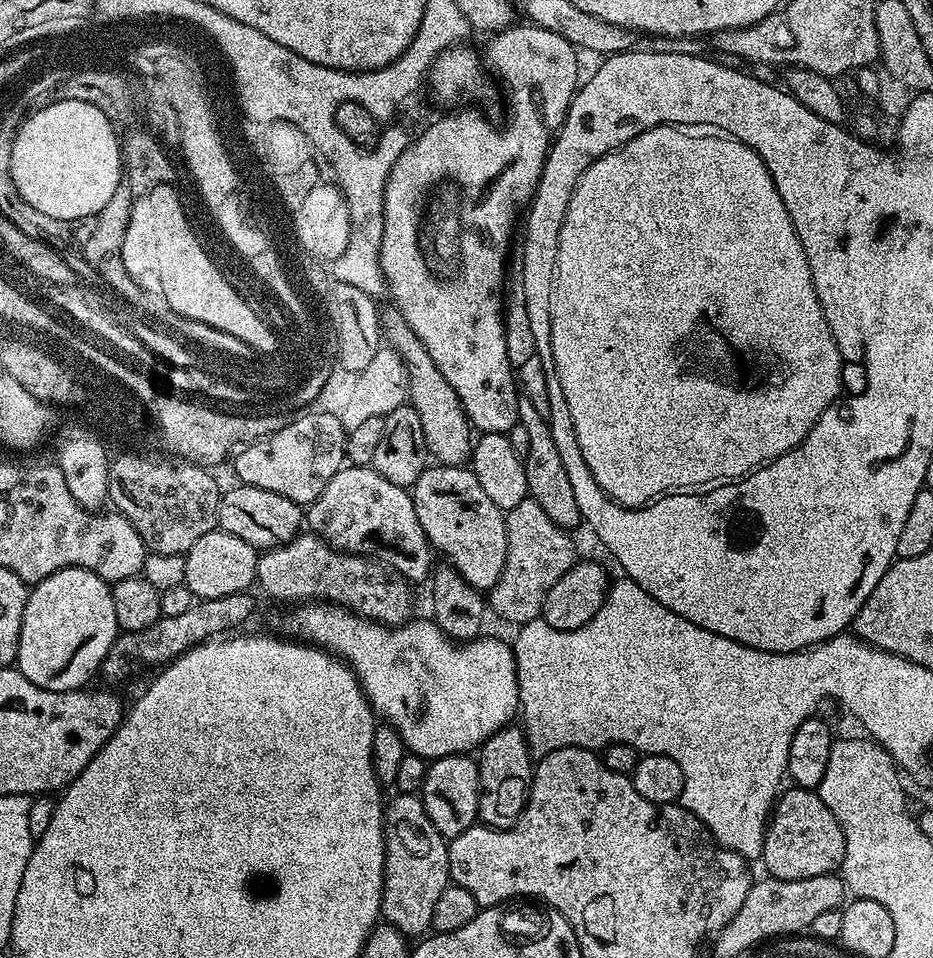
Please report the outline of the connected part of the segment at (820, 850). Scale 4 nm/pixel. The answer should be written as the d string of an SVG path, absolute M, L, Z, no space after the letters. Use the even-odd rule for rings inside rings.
M789 787L779 793L774 811L766 825L762 865L774 879L806 879L815 875L835 873L844 862L844 835L842 826L819 791L810 788Z

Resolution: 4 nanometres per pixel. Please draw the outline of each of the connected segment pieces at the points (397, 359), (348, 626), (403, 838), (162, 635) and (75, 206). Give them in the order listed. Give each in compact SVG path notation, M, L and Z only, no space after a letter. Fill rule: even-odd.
M381 346L364 373L345 370L326 376L323 386L311 397L308 410L312 414L333 414L349 432L359 423L366 422L367 418L390 415L390 412L405 405L407 395L408 376L403 360L394 349Z
M304 602L293 608L296 609L284 620L288 627L287 635L339 656L352 669L356 681L368 697L368 703L372 705L372 711L381 721L392 724L394 730L398 730L405 749L411 755L422 756L431 762L443 756L471 753L485 744L495 732L509 727L515 716L517 719L520 691L516 677L516 653L500 640L477 638L457 642L451 640L432 618L413 618L406 624L389 626L375 624L340 604Z
M396 794L384 810L384 893L382 916L406 938L420 938L432 927L434 906L450 883L448 840L426 814L423 799L416 794Z
M247 591L226 594L226 598L197 599L192 602L196 604L174 613L173 616L161 615L154 625L154 631L151 633L152 641L149 644L132 644L133 633L121 631L106 654L102 665L102 676L108 680L128 680L131 676L138 675L147 664L163 666L181 656L194 644L243 629L240 627L256 612L256 600L252 595L251 591Z
M55 101L38 108L21 122L13 150L10 154L10 170L17 194L35 210L58 219L80 219L99 214L114 190L122 183L122 143L116 137L118 128L98 108L84 101Z

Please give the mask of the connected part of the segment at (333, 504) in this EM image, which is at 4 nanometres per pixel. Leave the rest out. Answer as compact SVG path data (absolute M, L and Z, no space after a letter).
M345 466L330 478L330 482L326 482L326 490L318 494L313 504L307 505L306 524L312 527L309 529L315 535L339 552L376 560L393 568L409 582L427 581L434 568L434 549L422 523L417 501L416 504L412 501L410 493L407 487L388 482L372 466Z

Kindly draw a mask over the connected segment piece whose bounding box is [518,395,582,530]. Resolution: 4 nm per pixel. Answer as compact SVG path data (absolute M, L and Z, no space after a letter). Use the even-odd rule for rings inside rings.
M524 395L520 396L520 419L518 422L522 426L526 426L526 434L530 437L530 450L526 450L526 454L522 457L530 499L538 502L538 506L542 506L542 510L546 510L546 514L554 522L558 522L558 526L569 530L581 527L578 501L574 498L574 486L570 483L566 469L562 466L558 446L554 446L554 434L550 434L547 419L544 419L538 410L534 410L532 401Z

